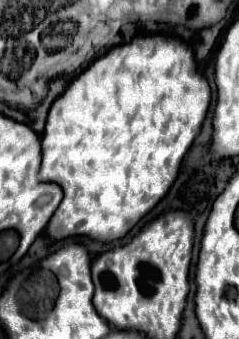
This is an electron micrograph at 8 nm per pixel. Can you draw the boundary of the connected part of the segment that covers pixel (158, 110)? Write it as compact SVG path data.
M162 34L136 36L132 42L114 46L96 58L64 88L48 112L42 134L40 178L60 184L64 200L54 212L46 234L52 240L90 236L100 242L112 242L122 238L170 190L182 158L200 134L210 96L210 84L198 68L194 50L182 38Z

